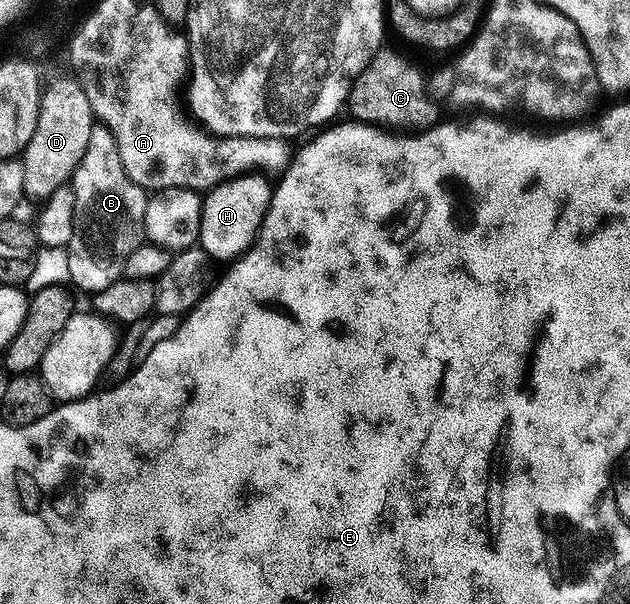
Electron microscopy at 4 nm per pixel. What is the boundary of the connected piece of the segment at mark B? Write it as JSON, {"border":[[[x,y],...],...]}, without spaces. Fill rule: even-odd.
{"border":[[[100,124],[93,126],[87,150],[84,151],[83,158],[73,173],[72,186],[75,193],[74,226],[71,241],[65,246],[68,255],[69,284],[75,290],[83,289],[87,295],[93,295],[116,283],[124,274],[124,263],[128,255],[132,255],[136,247],[143,245],[148,193],[136,183],[132,183],[132,179],[128,179],[124,163],[120,163],[120,151],[116,151],[116,139],[112,139],[110,132]]]}

